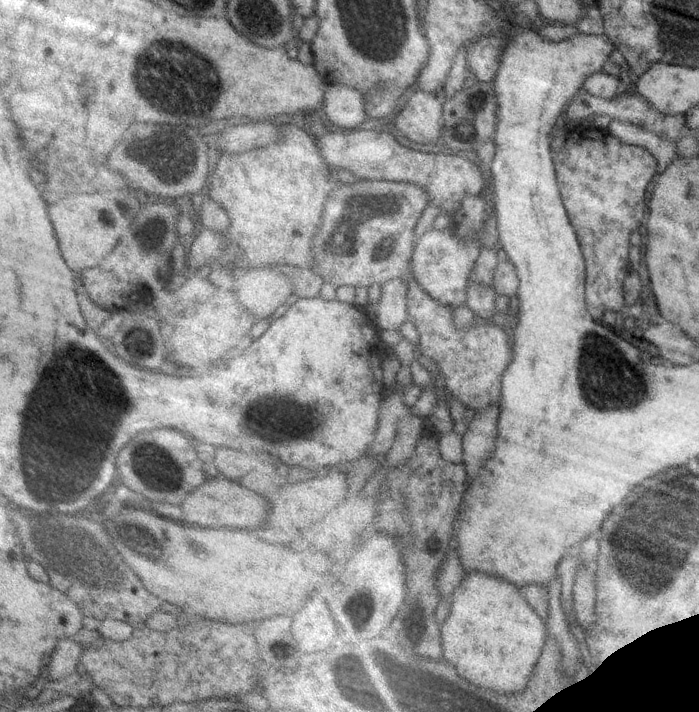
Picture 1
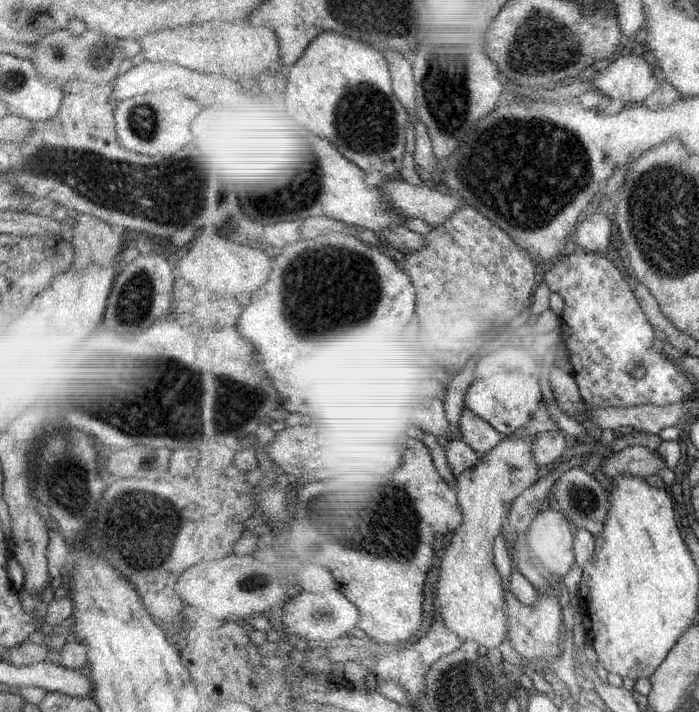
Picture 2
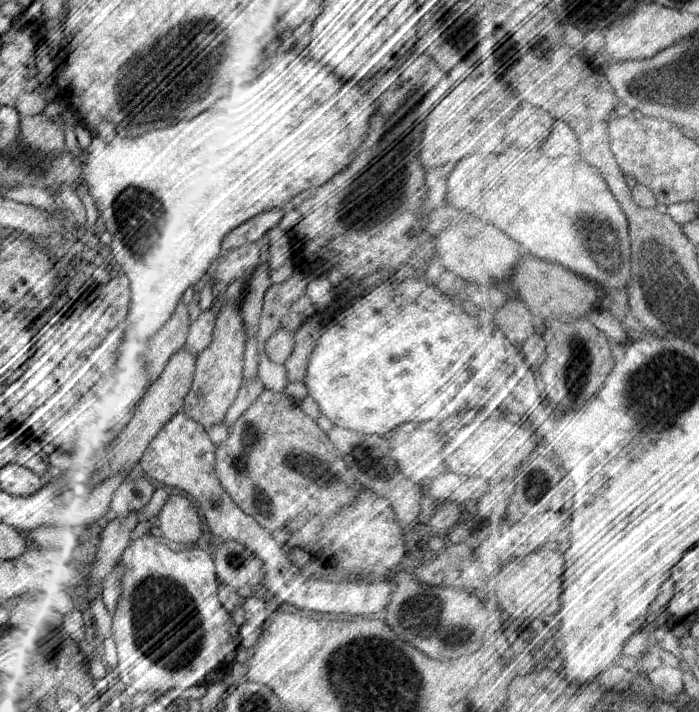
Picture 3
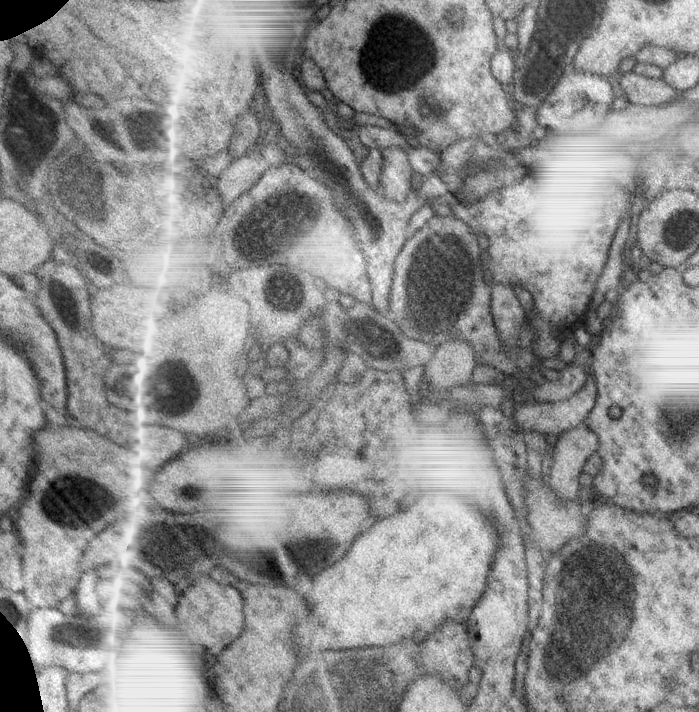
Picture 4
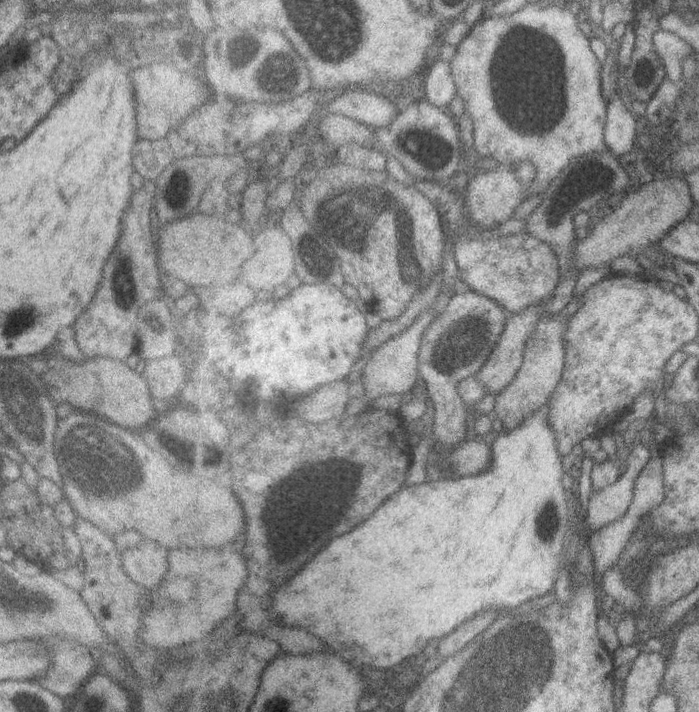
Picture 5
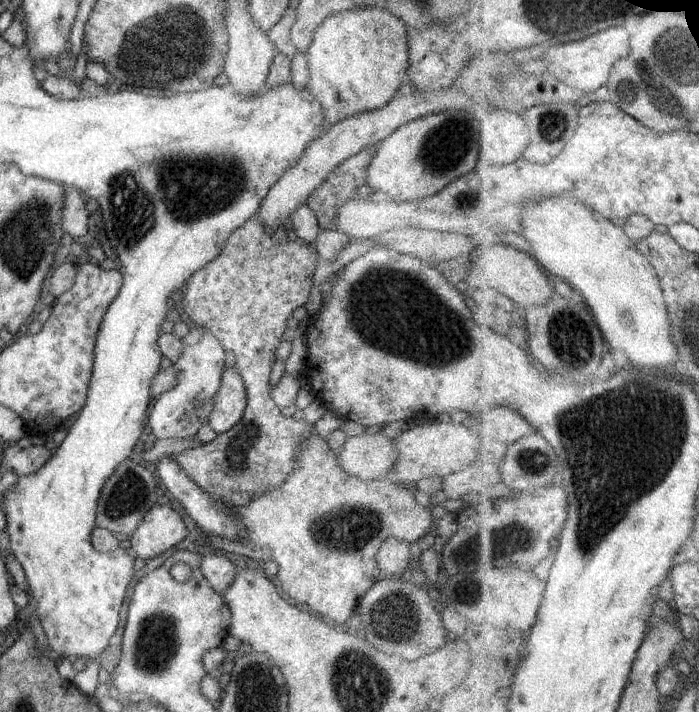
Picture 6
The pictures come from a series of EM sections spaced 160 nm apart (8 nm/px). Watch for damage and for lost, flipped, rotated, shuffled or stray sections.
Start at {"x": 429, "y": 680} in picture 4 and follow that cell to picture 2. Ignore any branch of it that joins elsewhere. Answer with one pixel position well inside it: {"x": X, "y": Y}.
{"x": 343, "y": 90}

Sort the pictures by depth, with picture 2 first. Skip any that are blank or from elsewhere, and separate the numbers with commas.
2, 6, 1, 3, 5, 4

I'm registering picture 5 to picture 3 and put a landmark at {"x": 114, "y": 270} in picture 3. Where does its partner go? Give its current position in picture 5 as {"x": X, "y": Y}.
{"x": 581, "y": 457}

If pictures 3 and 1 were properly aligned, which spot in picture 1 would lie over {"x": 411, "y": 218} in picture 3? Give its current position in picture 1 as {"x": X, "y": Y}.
{"x": 358, "y": 503}

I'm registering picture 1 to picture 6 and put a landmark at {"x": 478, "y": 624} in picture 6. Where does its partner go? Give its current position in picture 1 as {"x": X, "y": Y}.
{"x": 106, "y": 186}

